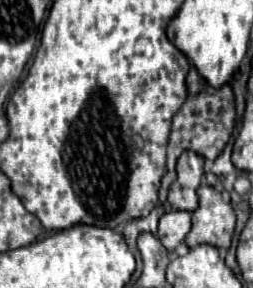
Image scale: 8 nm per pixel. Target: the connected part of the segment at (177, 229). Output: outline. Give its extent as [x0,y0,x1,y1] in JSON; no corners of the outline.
[157,209,191,251]

